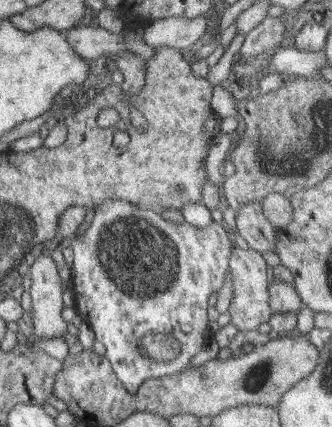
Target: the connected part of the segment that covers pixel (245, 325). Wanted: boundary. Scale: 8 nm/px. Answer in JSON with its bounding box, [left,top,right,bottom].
[228,246,272,332]

